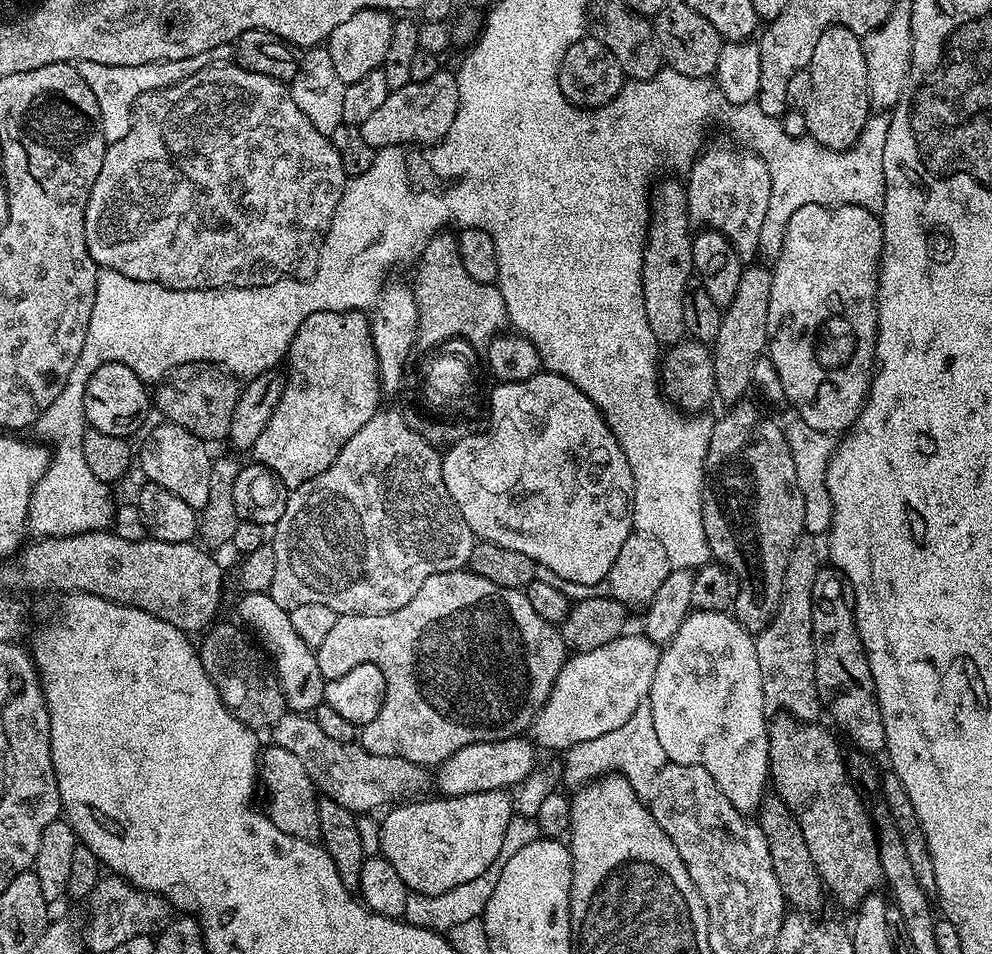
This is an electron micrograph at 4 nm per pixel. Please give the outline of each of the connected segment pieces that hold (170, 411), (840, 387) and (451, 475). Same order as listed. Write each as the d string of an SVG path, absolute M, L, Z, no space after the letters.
M184 364L174 368L154 388L154 408L161 412L170 424L190 430L199 440L223 441L230 428L230 418L240 397L241 385L231 372L215 364Z
M807 204L798 206L794 214L790 214L790 222L784 227L782 250L771 265L772 285L768 299L768 347L766 356L772 360L774 370L782 382L785 398L796 411L795 415L806 426L814 426L814 430L822 430L829 434L843 434L851 428L858 414L868 399L868 389L872 387L872 374L876 366L876 285L880 271L880 255L884 249L884 226L877 213L853 204Z
M541 370L537 376L526 382L497 383L495 387L492 400L490 396L492 425L488 428L488 448L468 452L469 441L460 440L443 453L440 469L446 482L446 490L450 490L450 498L454 498L454 506L458 506L462 518L466 518L466 526L470 526L473 537L488 540L498 546L506 546L506 550L518 550L534 563L546 566L546 570L554 570L554 574L558 574L558 578L566 578L566 582L578 582L589 589L595 584L603 585L610 574L610 566L614 566L614 558L618 558L618 550L622 550L622 542L626 542L626 538L634 530L632 526L634 478L630 474L630 462L626 462L626 454L622 454L622 446L614 438L596 404L590 402L590 398L586 398L586 394L582 394L582 390L578 390L578 386L574 386L566 378Z

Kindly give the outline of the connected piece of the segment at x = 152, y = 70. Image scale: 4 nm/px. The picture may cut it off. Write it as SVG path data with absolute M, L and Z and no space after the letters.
M223 44L222 46L214 46L214 50L210 50L206 54L194 54L190 58L182 58L181 60L150 62L146 66L106 66L102 62L81 60L75 67L78 74L82 74L86 86L90 86L90 90L94 90L94 98L98 98L100 129L105 141L108 144L113 144L126 138L132 125L132 114L136 107L136 100L142 93L174 86L178 82L198 74L203 68L227 65L233 56L233 45Z

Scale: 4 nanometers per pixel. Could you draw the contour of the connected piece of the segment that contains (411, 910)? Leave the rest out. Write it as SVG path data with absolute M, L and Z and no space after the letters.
M514 814L510 822L507 823L506 830L503 832L499 857L490 865L487 873L472 879L470 882L456 886L453 890L448 890L444 894L436 896L422 895L416 891L411 891L407 896L406 910L403 915L405 923L432 931L448 932L461 922L479 919L483 915L489 896L494 892L497 877L500 876L505 863L514 858L523 847L538 840L541 834L540 827L536 824L535 819L520 817Z

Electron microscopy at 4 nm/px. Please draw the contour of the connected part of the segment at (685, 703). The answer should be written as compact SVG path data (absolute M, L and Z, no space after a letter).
M689 612L678 634L668 641L660 653L658 670L654 670L654 682L647 703L654 714L654 731L658 733L658 742L662 742L664 755L671 763L702 766L706 774L718 782L718 790L730 798L737 810L752 814L759 809L760 801L764 799L770 784L770 720L767 715L764 717L766 701L762 670L758 666L753 633L747 632L728 612Z

